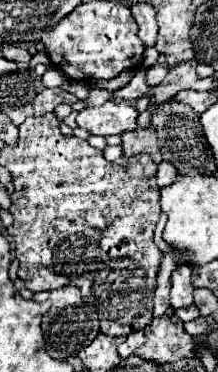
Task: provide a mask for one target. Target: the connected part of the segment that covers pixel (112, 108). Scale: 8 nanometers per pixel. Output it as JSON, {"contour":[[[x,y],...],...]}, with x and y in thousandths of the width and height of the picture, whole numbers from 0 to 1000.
{"contour":[[[482,274],[472,285],[372,296],[353,333],[445,366],[564,360],[628,344],[628,296],[592,274]]]}

